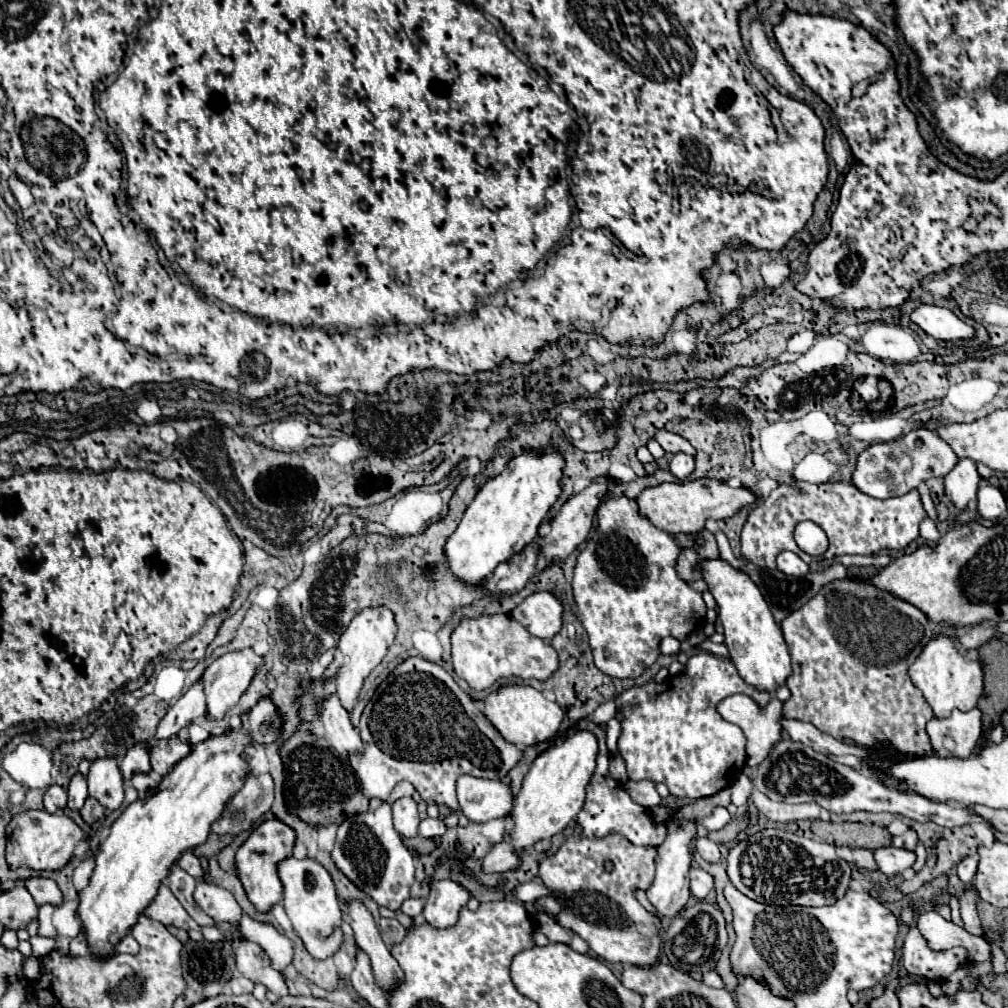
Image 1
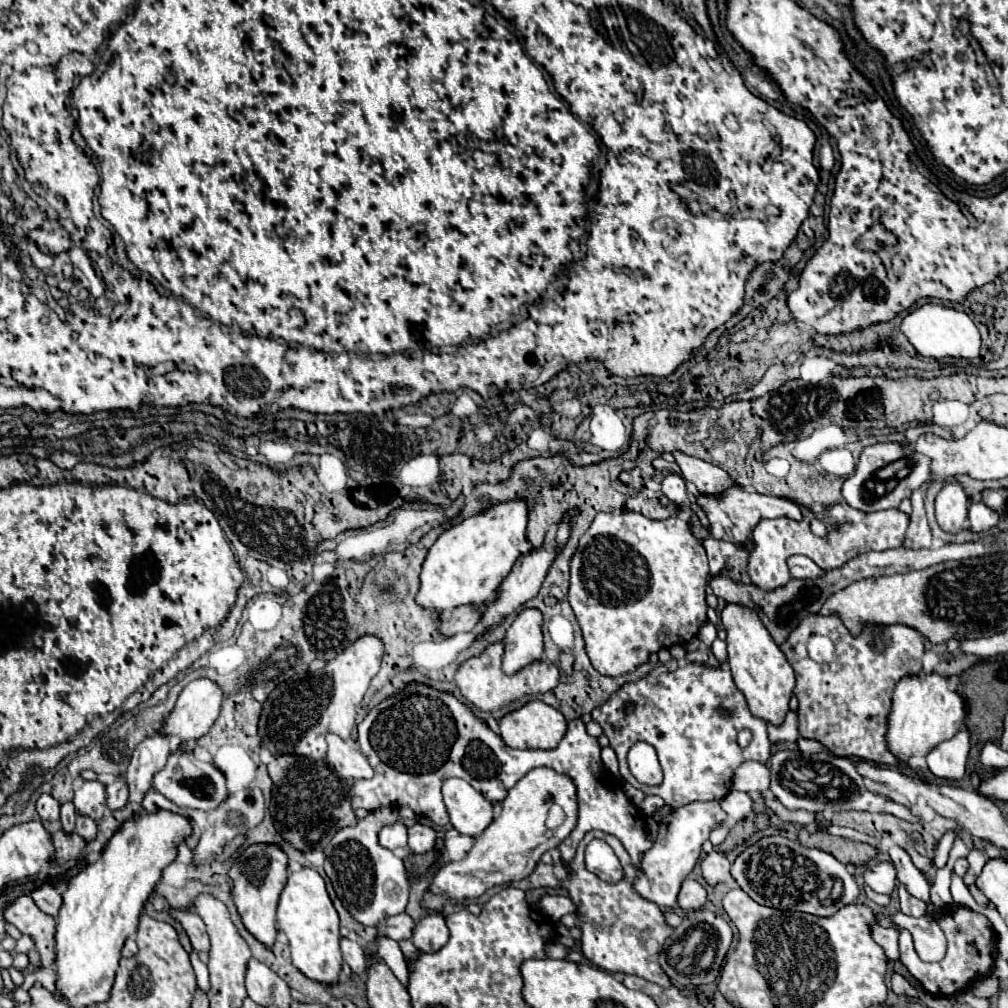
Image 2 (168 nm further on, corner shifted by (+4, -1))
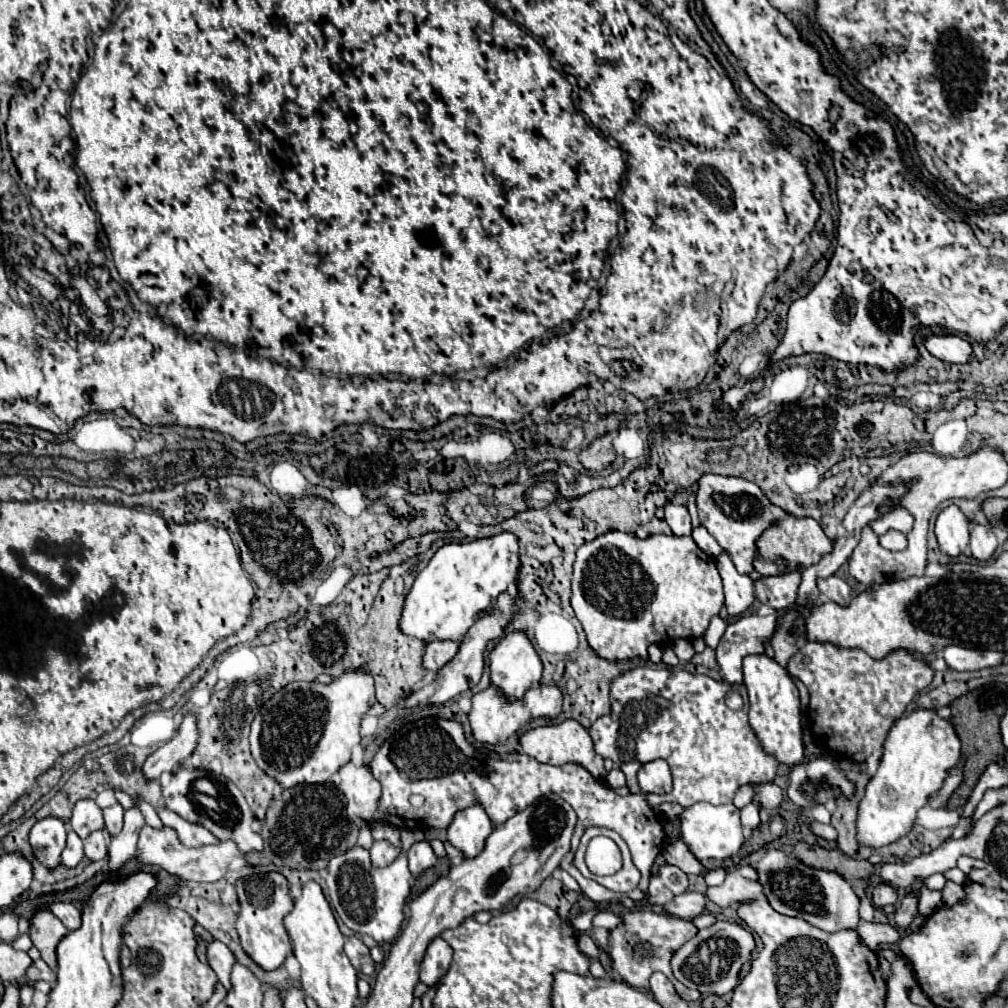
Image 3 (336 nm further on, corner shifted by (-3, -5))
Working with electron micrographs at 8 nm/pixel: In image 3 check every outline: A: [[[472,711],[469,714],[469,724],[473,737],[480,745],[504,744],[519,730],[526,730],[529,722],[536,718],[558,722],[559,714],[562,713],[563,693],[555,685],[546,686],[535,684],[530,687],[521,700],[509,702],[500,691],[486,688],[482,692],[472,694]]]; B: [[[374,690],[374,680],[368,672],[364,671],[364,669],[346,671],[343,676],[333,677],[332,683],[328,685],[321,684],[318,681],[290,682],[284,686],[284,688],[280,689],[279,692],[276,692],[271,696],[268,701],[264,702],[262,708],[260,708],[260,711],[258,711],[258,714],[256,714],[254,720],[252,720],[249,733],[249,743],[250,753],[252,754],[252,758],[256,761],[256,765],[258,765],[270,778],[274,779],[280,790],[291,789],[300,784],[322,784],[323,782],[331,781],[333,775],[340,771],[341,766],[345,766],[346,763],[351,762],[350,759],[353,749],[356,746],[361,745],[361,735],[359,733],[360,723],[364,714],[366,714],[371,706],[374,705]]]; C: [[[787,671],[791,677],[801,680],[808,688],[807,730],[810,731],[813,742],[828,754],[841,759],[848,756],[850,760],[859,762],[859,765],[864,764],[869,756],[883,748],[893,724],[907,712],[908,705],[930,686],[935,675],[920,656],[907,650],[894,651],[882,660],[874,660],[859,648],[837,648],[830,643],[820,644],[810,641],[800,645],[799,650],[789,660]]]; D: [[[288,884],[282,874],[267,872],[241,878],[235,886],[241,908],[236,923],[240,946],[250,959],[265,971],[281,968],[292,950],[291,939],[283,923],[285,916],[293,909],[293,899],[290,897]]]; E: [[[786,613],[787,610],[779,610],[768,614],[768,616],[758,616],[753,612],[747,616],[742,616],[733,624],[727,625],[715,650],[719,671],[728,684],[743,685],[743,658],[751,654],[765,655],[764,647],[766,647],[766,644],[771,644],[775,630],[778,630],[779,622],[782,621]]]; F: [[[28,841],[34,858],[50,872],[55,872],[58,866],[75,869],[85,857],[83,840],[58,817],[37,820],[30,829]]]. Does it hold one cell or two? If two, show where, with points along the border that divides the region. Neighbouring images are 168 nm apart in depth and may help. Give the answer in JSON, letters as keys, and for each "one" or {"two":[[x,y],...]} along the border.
{"A":"one","B":"one","C":"one","D":"one","E":"one","F":{"two":[[68,828],[65,846],[60,853],[61,865]]}}

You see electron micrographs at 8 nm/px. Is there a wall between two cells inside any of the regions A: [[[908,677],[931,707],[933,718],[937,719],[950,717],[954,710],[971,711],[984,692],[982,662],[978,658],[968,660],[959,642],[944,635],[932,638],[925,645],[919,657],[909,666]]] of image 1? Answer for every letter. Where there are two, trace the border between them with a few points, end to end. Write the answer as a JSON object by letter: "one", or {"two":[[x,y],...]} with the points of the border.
{"A":"one"}

